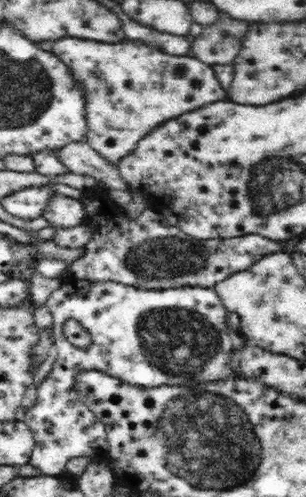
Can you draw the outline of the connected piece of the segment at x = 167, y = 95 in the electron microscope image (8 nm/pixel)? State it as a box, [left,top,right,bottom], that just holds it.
[51,38,230,167]

